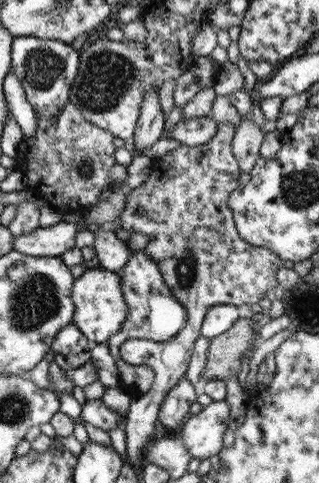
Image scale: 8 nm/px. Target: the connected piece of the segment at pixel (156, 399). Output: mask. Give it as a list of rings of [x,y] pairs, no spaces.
[[[218,123],[217,133],[204,146],[180,146],[175,151],[168,151],[153,162],[149,178],[143,184],[130,190],[126,195],[125,209],[119,219],[121,228],[141,232],[149,236],[149,243],[144,247],[149,257],[159,264],[159,270],[170,295],[175,296],[186,309],[187,321],[178,332],[178,336],[169,342],[148,340],[128,340],[121,345],[121,358],[130,365],[148,366],[155,373],[154,383],[149,392],[130,404],[126,415],[126,458],[125,464],[133,466],[137,459],[143,459],[145,446],[161,434],[158,414],[170,390],[185,376],[193,345],[199,339],[200,327],[211,306],[219,304],[253,305],[265,297],[269,289],[280,289],[277,283],[277,271],[284,267],[284,259],[269,248],[249,244],[237,232],[233,219],[233,210],[229,208],[229,197],[239,187],[240,167],[233,155],[232,140],[236,128],[230,123]]]

